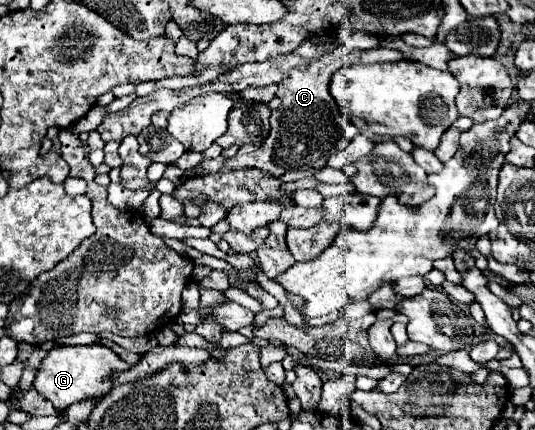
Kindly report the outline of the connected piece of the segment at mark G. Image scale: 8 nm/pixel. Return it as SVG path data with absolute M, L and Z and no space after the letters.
M102 344L92 346L60 346L48 352L48 358L42 360L34 388L48 398L58 412L64 412L68 406L82 400L100 400L104 394L112 390L112 374L128 370L130 364L124 362L116 352Z

